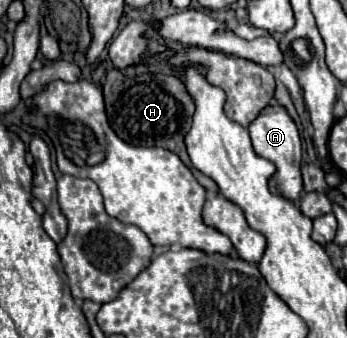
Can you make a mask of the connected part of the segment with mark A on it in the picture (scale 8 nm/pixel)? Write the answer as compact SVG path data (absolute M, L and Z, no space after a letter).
M268 104L266 108L260 110L260 114L252 120L252 124L248 126L250 138L252 138L252 146L254 152L258 156L264 156L268 160L272 160L276 164L276 174L272 176L272 190L290 198L290 200L298 200L300 192L302 192L302 176L300 176L300 158L302 158L302 148L300 148L300 136L298 136L298 128L294 124L294 120L290 118L288 110L280 104Z

